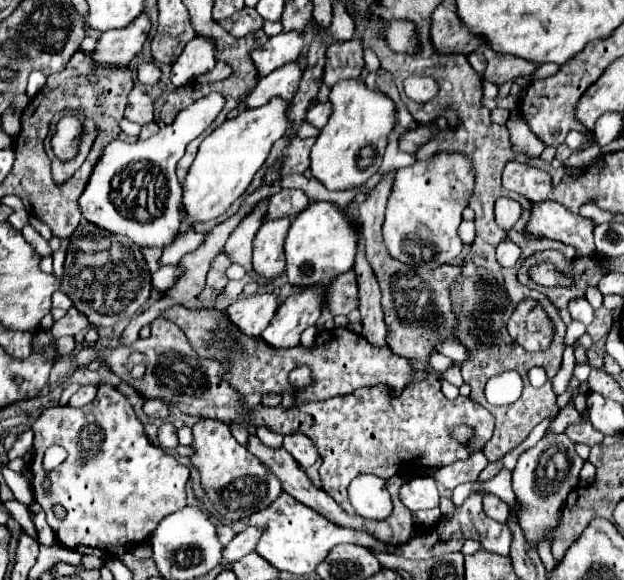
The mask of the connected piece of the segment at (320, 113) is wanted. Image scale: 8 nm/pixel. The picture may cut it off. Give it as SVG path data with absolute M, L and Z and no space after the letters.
M330 102L328 104L318 104L318 106L314 106L312 110L306 112L306 122L312 124L314 128L322 130L328 122L328 116L330 116Z

